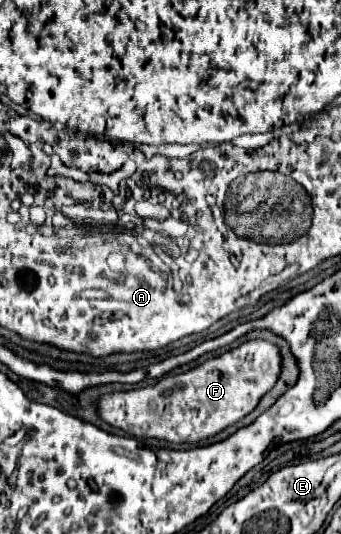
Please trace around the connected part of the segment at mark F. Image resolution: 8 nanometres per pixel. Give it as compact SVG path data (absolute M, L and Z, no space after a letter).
M247 340L241 346L237 346L233 350L227 350L225 354L221 354L217 358L211 358L211 360L203 362L201 366L197 366L189 372L161 378L153 386L133 388L129 392L115 392L115 394L103 396L97 404L97 408L99 408L99 416L105 422L129 432L135 438L145 438L147 436L147 438L167 440L167 442L173 442L173 444L195 444L203 438L215 436L217 432L225 430L233 422L247 416L257 406L261 396L267 394L275 386L279 374L281 374L281 352L279 352L279 348L271 342L267 342L267 340Z

